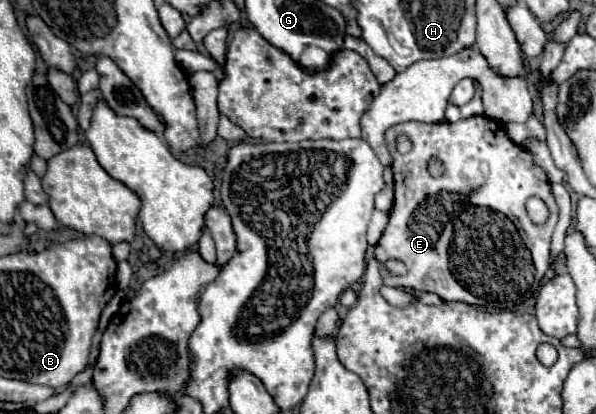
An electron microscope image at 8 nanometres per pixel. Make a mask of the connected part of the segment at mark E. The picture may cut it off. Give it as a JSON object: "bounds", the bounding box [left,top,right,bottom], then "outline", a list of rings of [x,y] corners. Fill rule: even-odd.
{"bounds":[375,116,559,310],"outline":[[[471,116],[455,124],[403,122],[387,128],[385,140],[393,156],[395,204],[389,224],[375,246],[375,258],[401,260],[407,266],[407,274],[393,276],[391,272],[383,272],[383,284],[395,288],[407,286],[419,292],[435,292],[445,302],[467,302],[473,306],[485,306],[487,310],[511,310],[511,304],[521,304],[531,298],[549,268],[549,244],[559,218],[559,208],[551,194],[549,178],[545,170],[535,164],[533,154],[527,148],[517,146],[507,136],[503,122],[487,116]],[[399,132],[407,134],[413,142],[413,150],[409,154],[399,154],[395,150],[395,136]],[[431,158],[439,158],[443,162],[441,176],[429,174]],[[453,188],[457,188],[457,192],[459,188],[465,188],[467,192],[463,194],[467,194],[467,202],[453,204]],[[531,196],[551,202],[551,218],[545,226],[535,226],[525,212],[525,202]],[[467,206],[485,206],[505,214],[521,238],[521,248],[515,240],[517,250],[505,250],[501,258],[499,252],[493,252],[493,258],[473,258],[467,260],[465,266],[453,266],[449,258],[453,224]]]}

